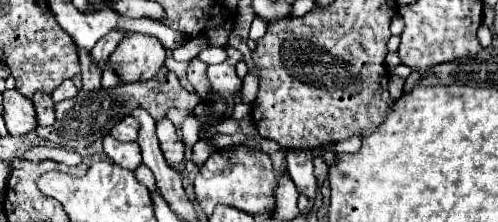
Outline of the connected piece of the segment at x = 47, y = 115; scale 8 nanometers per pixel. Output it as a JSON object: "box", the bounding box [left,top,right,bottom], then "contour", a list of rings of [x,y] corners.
{"box":[32,91,56,127],"contour":[[[38,91],[38,93],[32,97],[32,101],[34,101],[34,107],[36,107],[38,125],[48,125],[48,127],[50,127],[50,125],[54,123],[54,119],[56,119],[52,97],[50,97],[48,93],[44,93],[44,91]]]}

